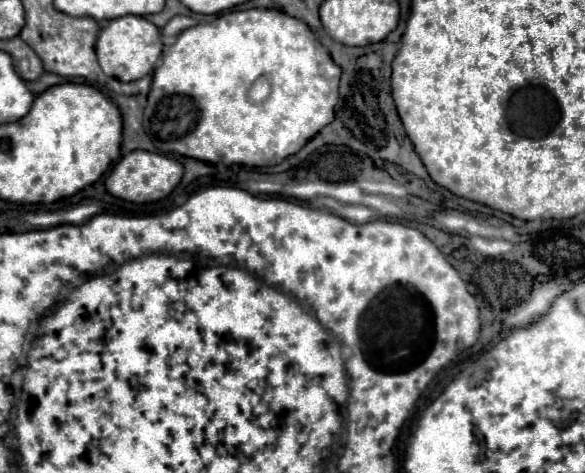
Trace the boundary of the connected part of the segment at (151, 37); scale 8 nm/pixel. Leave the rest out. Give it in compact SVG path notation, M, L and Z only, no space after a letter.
M122 16L116 20L110 20L110 24L100 32L96 42L96 56L100 62L100 68L122 82L132 82L144 78L148 72L152 72L156 60L162 54L162 34L160 30L148 22L142 16Z

